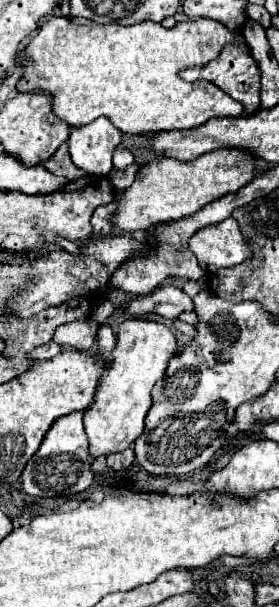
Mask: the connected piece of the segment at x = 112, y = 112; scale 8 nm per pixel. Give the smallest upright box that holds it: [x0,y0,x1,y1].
[18,17,244,135]

